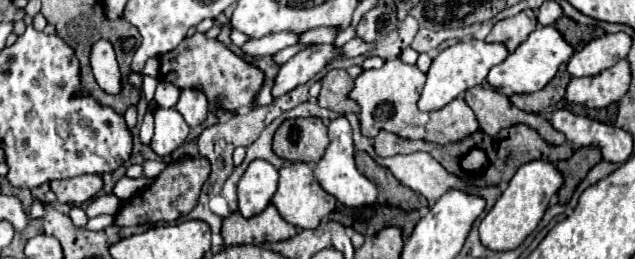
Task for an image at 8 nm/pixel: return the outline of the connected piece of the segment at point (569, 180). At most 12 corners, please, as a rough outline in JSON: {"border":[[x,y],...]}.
{"border":[[596,146],[576,150],[556,164],[564,174],[560,204],[572,198],[588,170],[602,160]]}

